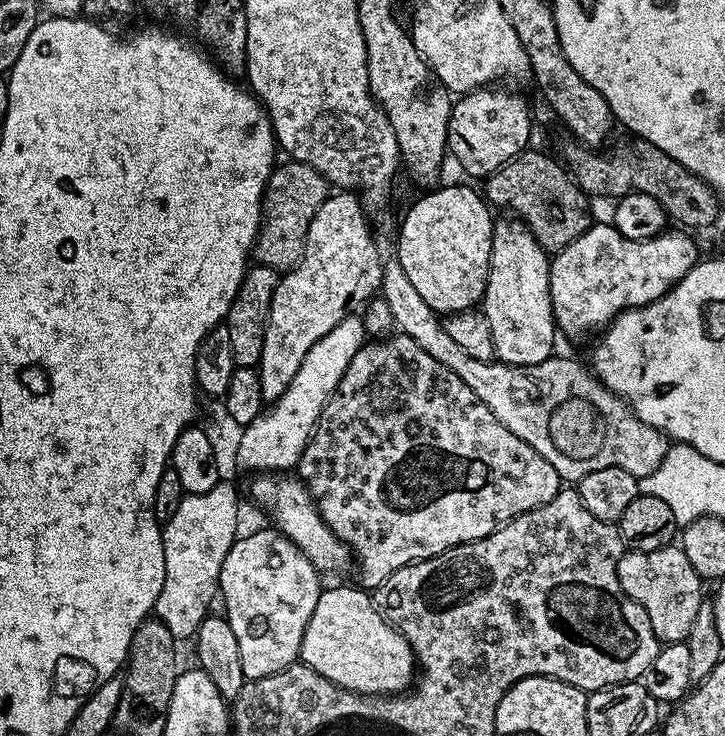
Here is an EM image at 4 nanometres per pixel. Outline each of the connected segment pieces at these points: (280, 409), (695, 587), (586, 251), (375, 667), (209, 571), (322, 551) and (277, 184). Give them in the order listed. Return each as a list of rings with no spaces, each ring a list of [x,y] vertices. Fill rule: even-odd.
[[[350,314],[330,330],[326,338],[318,338],[318,342],[310,346],[306,358],[302,358],[302,366],[298,366],[298,374],[294,374],[294,382],[286,386],[286,394],[261,412],[257,420],[244,425],[237,456],[239,471],[288,472],[299,465],[302,450],[312,437],[326,402],[336,395],[336,387],[342,382],[342,374],[346,374],[346,366],[350,366],[350,358],[354,358],[367,338],[363,317]]]
[[[669,546],[649,552],[625,551],[616,573],[625,594],[646,610],[646,618],[650,618],[650,626],[661,645],[687,641],[690,626],[702,603],[702,581],[694,566],[690,566],[690,558],[686,558],[683,548]]]
[[[593,223],[578,239],[551,257],[550,298],[556,327],[568,336],[584,336],[587,332],[603,329],[627,308],[642,308],[667,294],[686,273],[698,263],[696,244],[684,230],[665,230],[649,240],[631,240],[612,227],[611,223]]]
[[[359,586],[325,587],[321,591],[318,606],[314,606],[314,614],[310,614],[310,622],[304,631],[299,659],[322,674],[322,678],[351,692],[361,692],[363,696],[394,696],[407,692],[413,687],[414,669],[417,667],[416,658],[406,638],[393,624],[389,624],[386,617],[377,610],[371,595]]]
[[[220,481],[213,490],[208,490],[204,494],[186,494],[174,516],[161,529],[164,576],[162,591],[156,599],[153,611],[155,617],[163,622],[166,628],[174,634],[177,641],[184,642],[186,638],[195,637],[198,626],[209,613],[208,606],[219,593],[222,564],[240,532],[238,530],[240,518],[238,492],[234,485],[233,481]]]
[[[260,474],[257,475],[256,481],[252,484],[252,496],[265,508],[268,512],[273,512],[275,527],[283,532],[287,540],[293,540],[302,550],[302,554],[306,554],[306,558],[310,558],[310,562],[316,567],[317,572],[327,574],[327,572],[344,572],[353,563],[354,557],[349,552],[346,545],[332,533],[330,526],[326,526],[326,522],[320,517],[320,511],[316,509],[316,503],[312,501],[312,495],[308,493],[308,488],[294,476],[284,474]]]
[[[289,159],[287,163],[273,168],[272,176],[268,179],[268,190],[264,193],[262,227],[254,249],[255,259],[259,263],[277,270],[290,269],[300,261],[310,222],[314,222],[318,206],[322,206],[322,202],[330,195],[329,182],[318,170],[303,164],[301,160]]]

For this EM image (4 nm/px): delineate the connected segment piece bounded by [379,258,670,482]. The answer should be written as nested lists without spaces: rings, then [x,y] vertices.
[[[395,258],[389,259],[384,265],[379,295],[386,302],[386,306],[390,306],[393,325],[403,335],[414,338],[414,342],[418,342],[418,346],[422,346],[422,350],[426,350],[430,358],[438,358],[442,366],[454,370],[454,374],[458,374],[458,378],[462,378],[462,382],[466,382],[466,386],[470,386],[470,390],[474,390],[474,394],[478,394],[478,398],[486,402],[486,406],[492,411],[494,418],[502,422],[502,426],[518,434],[522,442],[538,450],[538,454],[542,454],[542,458],[546,458],[546,462],[550,462],[550,466],[558,470],[561,481],[578,482],[593,470],[606,470],[606,466],[630,470],[630,474],[639,478],[654,474],[662,458],[666,458],[670,447],[668,437],[639,420],[621,396],[614,395],[604,386],[599,376],[589,371],[585,365],[584,369],[578,361],[554,354],[546,362],[516,368],[513,364],[479,360],[477,356],[466,354],[466,350],[462,350],[462,346],[458,346],[458,342],[454,342],[454,338],[446,334],[444,320],[433,308],[426,306],[422,294],[418,294],[418,290],[410,283],[410,278],[406,278],[406,270],[402,270],[399,260]]]

